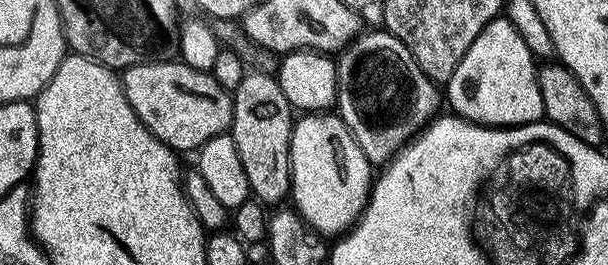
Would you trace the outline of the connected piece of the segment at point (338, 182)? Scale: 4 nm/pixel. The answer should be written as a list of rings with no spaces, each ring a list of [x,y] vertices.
[[[338,112],[307,113],[294,122],[289,197],[291,201],[295,200],[295,212],[301,214],[316,233],[335,239],[348,232],[363,214],[367,198],[371,196],[372,184],[373,166]]]

